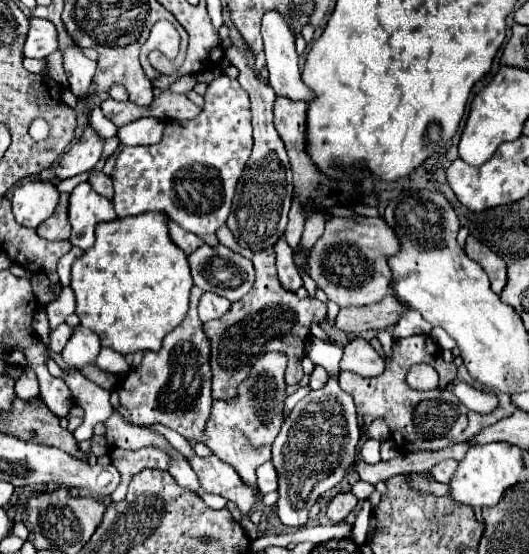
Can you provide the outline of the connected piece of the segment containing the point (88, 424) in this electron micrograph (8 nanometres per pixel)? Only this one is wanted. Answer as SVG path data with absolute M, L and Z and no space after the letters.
M62 369L62 379L70 387L76 403L84 409L84 423L74 431L74 439L82 443L92 437L92 429L96 423L102 423L108 419L112 411L110 391L86 379L78 369L68 369L68 371Z

